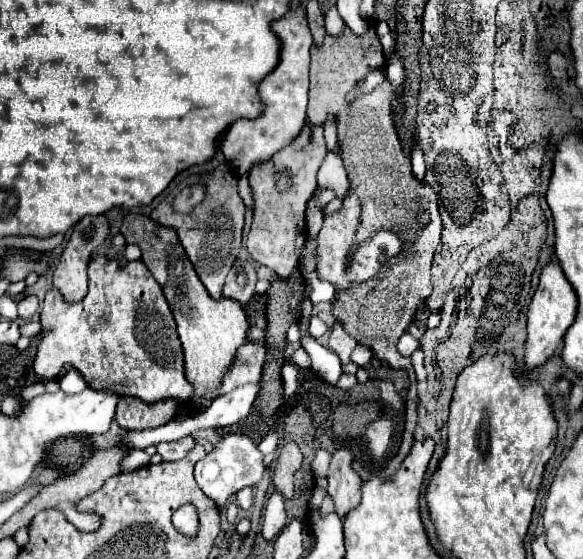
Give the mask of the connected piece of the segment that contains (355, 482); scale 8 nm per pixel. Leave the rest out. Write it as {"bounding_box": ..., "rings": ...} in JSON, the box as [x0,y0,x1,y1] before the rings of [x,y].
{"bounding_box":[329,448,361,518],"rings":[[[337,448],[329,466],[329,494],[335,500],[335,512],[343,518],[361,500],[361,478],[353,470],[355,452],[351,448]]]}

